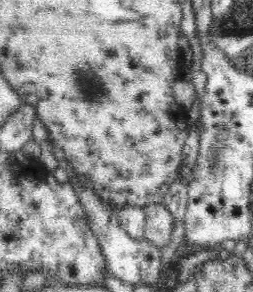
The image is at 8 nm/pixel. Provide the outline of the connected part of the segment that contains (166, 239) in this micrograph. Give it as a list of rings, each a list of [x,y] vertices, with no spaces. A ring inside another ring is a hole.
[[[162,203],[151,204],[144,208],[144,212],[146,225],[143,238],[159,249],[165,248],[171,242],[171,233],[177,222],[174,213],[169,213]]]

